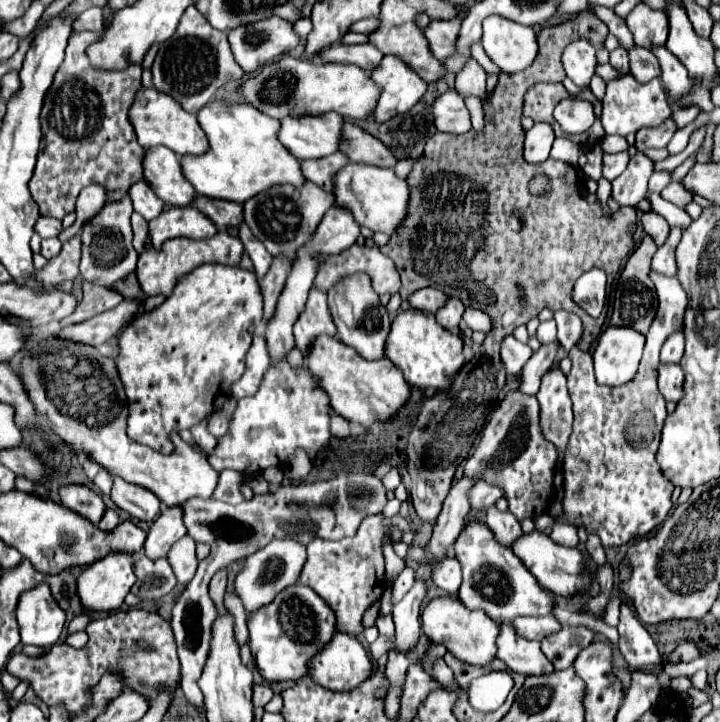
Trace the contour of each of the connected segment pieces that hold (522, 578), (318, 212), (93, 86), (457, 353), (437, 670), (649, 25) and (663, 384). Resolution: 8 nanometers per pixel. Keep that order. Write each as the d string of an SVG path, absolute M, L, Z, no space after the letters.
M471 521L461 531L461 537L457 537L455 545L455 557L461 563L463 569L463 583L459 587L459 599L469 609L481 609L497 623L513 621L521 615L533 615L543 617L551 611L551 593L541 589L537 579L525 569L525 565L513 555L511 549L505 549L505 545L497 545L497 539L493 533L489 533L489 527L481 521Z
M311 181L301 185L301 189L295 189L295 185L273 185L273 189L267 189L243 203L243 219L271 255L283 253L289 259L295 259L297 249L311 239L317 223L331 205L333 193L313 185Z
M75 33L69 39L65 61L61 63L53 85L49 87L49 93L45 95L43 111L41 111L41 129L43 129L43 147L37 153L37 165L33 171L33 177L29 181L29 189L33 195L33 201L39 205L39 213L53 219L63 219L69 213L75 213L75 203L81 193L81 189L89 185L101 185L107 191L107 201L121 201L121 197L127 195L129 187L143 179L141 169L141 157L143 149L137 143L137 137L133 133L133 127L127 119L127 111L131 107L133 95L137 87L141 87L141 67L129 65L123 71L97 71L89 65L89 59L85 55L85 49L95 43L101 37L101 33Z
M413 309L401 311L393 319L389 341L385 341L385 357L403 371L409 385L419 389L449 389L449 383L465 365L461 337L437 325L433 315Z
M439 659L433 667L433 677L445 687L445 691L457 691L459 685L455 683L455 677L453 677L453 671L447 667L447 663L443 659Z
M639 3L627 17L627 27L633 33L635 45L651 49L653 45L665 45L667 41L667 15L651 9L645 3Z
M659 365L659 391L665 397L665 401L681 401L683 397L683 371L679 365Z

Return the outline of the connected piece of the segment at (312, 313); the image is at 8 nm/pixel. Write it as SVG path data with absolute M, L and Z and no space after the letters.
M319 289L309 291L309 299L305 303L305 309L293 325L293 333L295 333L295 343L303 351L303 355L307 353L311 341L317 335L321 335L321 333L335 335L335 325L333 325L331 315L329 315L325 293L321 293Z

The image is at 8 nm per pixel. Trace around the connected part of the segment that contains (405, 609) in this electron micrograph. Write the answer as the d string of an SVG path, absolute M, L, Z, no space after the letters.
M415 581L411 591L393 607L393 621L395 621L395 651L407 655L421 637L421 603L425 597L425 583Z

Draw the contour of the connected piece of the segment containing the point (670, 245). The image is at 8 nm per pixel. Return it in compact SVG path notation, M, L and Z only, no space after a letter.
M675 227L671 229L667 241L663 247L657 249L655 257L653 257L653 263L651 263L651 269L655 273L661 273L665 277L675 277L677 275L677 263L675 263L675 247L681 239L681 229Z

